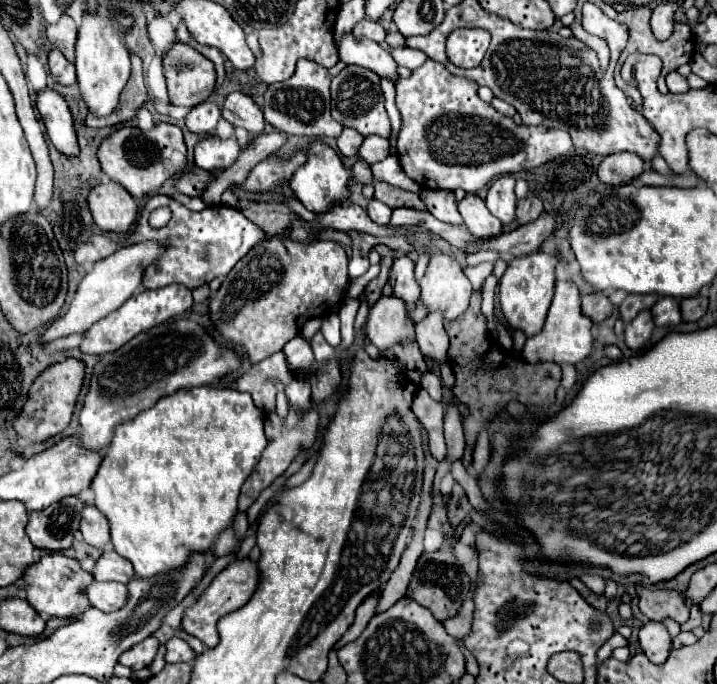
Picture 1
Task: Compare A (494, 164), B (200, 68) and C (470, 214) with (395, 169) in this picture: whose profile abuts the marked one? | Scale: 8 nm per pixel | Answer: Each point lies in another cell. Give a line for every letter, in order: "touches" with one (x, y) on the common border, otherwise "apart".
A: touches (408, 175)
B: apart
C: apart

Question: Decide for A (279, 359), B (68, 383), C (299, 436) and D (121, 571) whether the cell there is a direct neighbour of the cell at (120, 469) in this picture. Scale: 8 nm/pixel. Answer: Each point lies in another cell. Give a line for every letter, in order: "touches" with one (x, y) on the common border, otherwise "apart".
A: touches (252, 400)
B: apart
C: touches (256, 464)
D: touches (126, 559)

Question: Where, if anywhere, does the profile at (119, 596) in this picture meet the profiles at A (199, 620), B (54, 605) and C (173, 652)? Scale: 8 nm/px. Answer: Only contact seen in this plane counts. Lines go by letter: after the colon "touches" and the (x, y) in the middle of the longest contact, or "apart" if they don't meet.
A: apart
B: touches (87, 595)
C: apart

